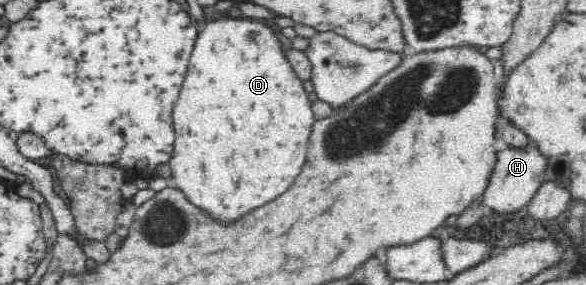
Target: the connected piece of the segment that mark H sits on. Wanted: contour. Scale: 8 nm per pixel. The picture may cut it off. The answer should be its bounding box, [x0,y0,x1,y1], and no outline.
[483,142,549,212]

